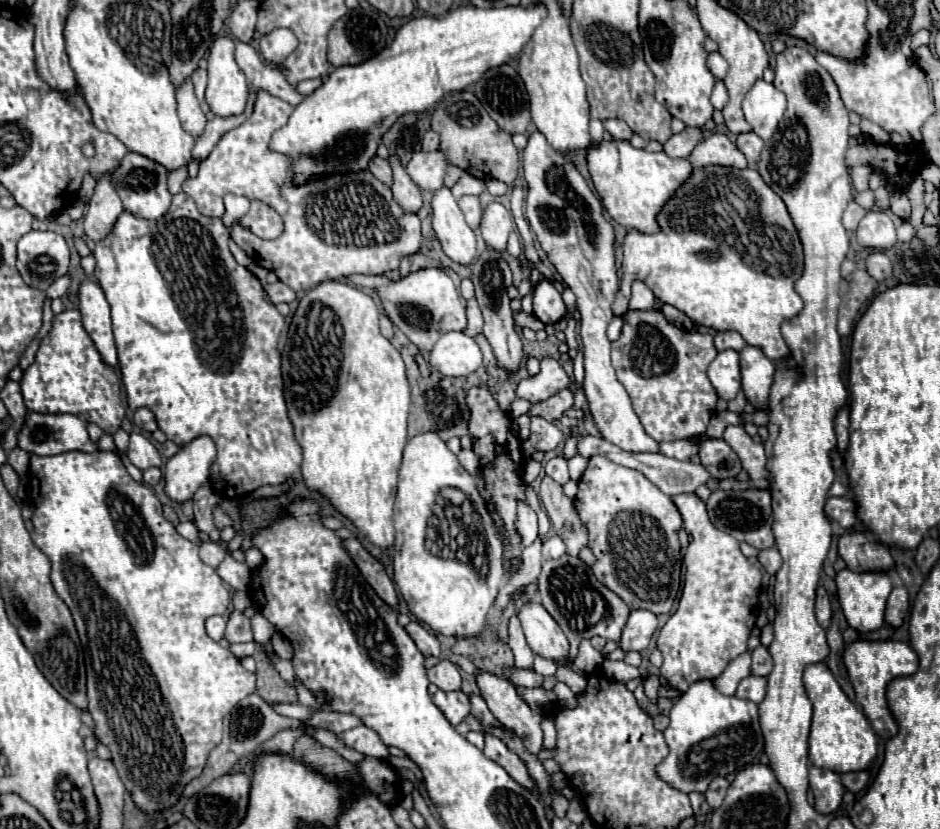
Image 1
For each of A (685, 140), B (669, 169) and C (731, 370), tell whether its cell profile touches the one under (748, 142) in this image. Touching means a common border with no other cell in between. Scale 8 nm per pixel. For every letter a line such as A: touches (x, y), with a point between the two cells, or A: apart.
A: apart
B: apart
C: apart

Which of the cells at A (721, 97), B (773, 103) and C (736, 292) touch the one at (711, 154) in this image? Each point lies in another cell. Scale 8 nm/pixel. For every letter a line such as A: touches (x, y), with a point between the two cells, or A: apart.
A: apart
B: apart
C: touches (721, 165)

